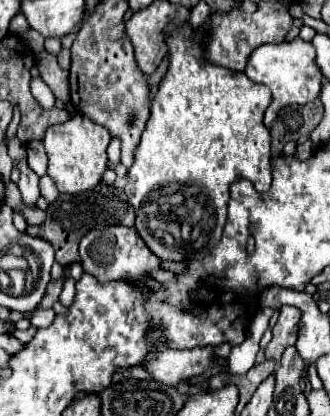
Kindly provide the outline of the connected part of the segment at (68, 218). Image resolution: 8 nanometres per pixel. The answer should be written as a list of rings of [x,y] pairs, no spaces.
[[[100,183],[98,187],[94,187],[94,191],[80,193],[78,197],[70,197],[66,193],[58,195],[58,201],[50,203],[50,207],[46,211],[46,221],[42,225],[28,227],[26,233],[50,241],[52,247],[56,249],[56,261],[62,267],[66,267],[70,263],[80,263],[78,243],[80,243],[82,235],[88,233],[90,229],[98,229],[98,227],[106,227],[106,225],[132,227],[134,225],[134,209],[128,203],[126,193],[122,189],[118,189],[114,185]]]

